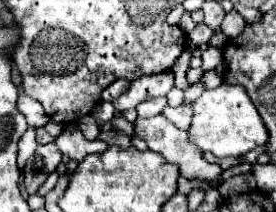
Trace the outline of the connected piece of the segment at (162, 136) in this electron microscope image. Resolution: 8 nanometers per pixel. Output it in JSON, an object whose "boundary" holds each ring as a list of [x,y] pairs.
{"boundary":[[[158,114],[148,120],[136,120],[136,134],[148,144],[150,150],[162,154],[166,162],[178,164],[184,178],[220,180],[222,168],[208,164],[202,158],[202,150],[188,140],[188,134],[178,130],[166,116]]]}

